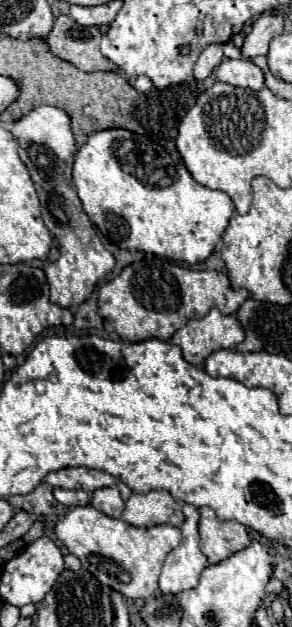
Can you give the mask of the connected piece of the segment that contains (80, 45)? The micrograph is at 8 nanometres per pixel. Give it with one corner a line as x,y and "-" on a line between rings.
58,16
52,32
48,34
46,42
50,50
66,60
72,62
76,68
84,72
106,72
118,70
116,64
108,62
100,54
100,30
98,26
84,28
70,16

